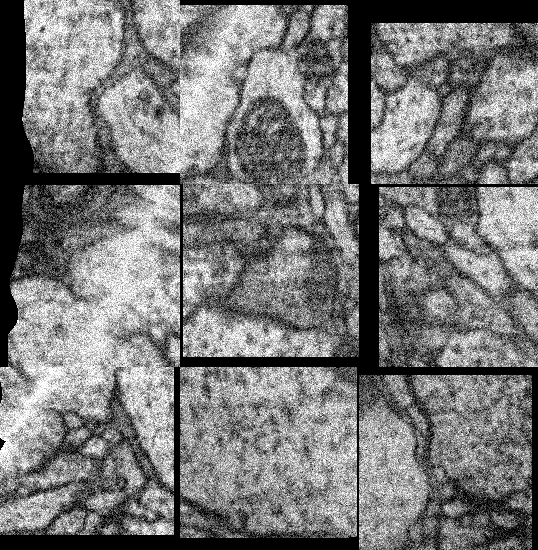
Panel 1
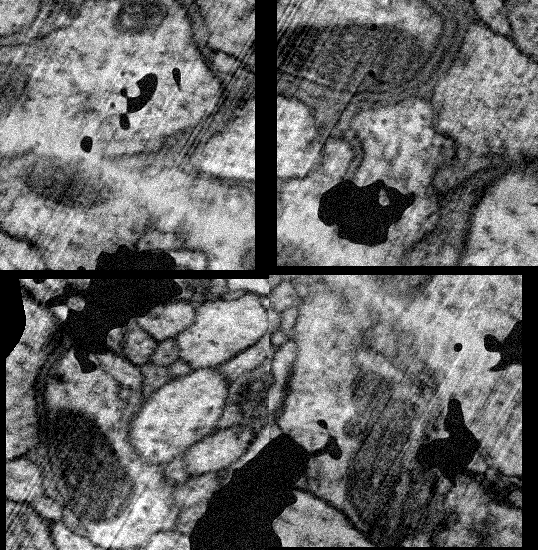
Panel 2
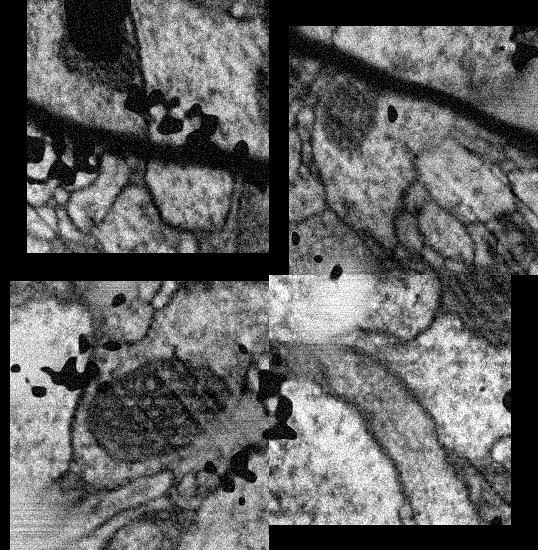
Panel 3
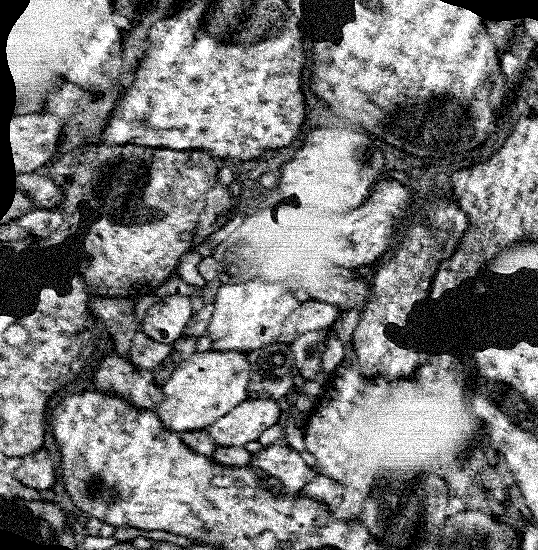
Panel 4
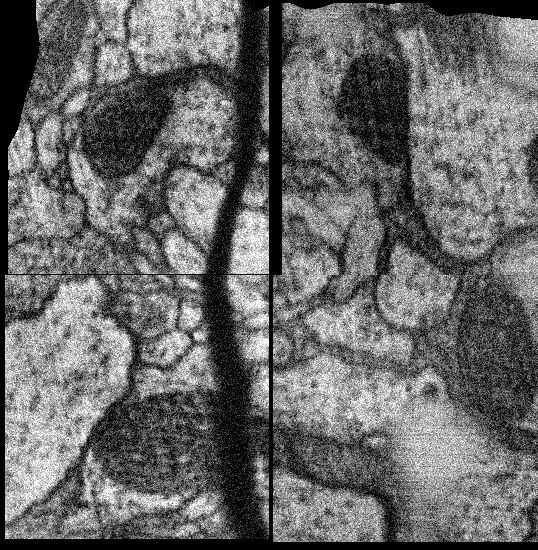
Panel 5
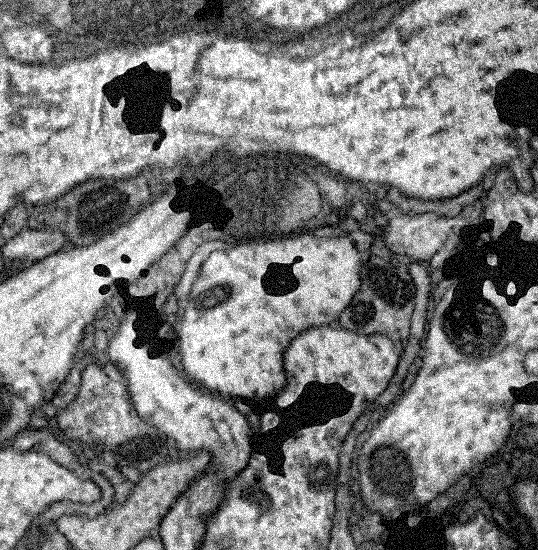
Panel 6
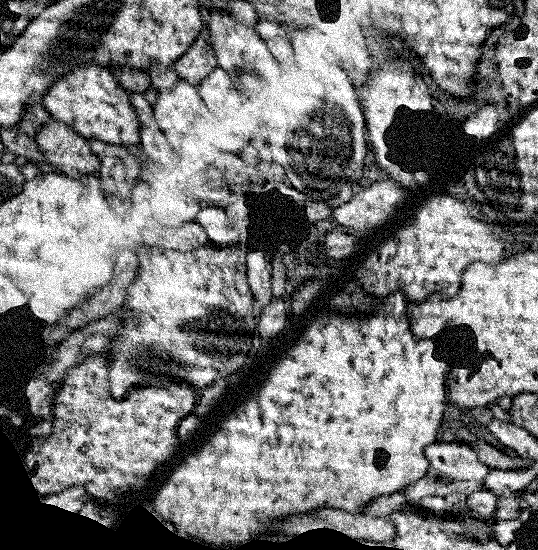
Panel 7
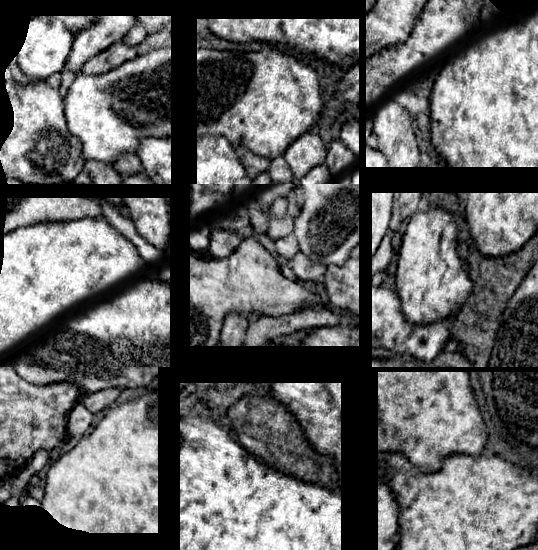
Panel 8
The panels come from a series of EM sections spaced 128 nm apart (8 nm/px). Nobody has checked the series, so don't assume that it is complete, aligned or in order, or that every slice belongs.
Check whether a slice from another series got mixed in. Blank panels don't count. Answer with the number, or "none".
6

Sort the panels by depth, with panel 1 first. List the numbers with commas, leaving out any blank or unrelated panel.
1, 7, 8, 2, 5, 3, 4

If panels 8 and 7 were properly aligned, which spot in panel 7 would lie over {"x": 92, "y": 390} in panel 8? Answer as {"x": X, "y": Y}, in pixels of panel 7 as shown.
{"x": 192, "y": 406}

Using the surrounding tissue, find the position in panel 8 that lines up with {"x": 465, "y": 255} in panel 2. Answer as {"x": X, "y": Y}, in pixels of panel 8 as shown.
{"x": 270, "y": 482}

